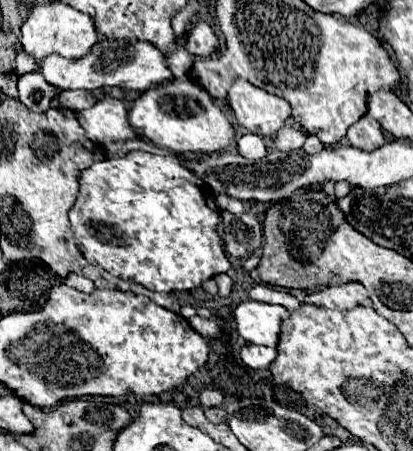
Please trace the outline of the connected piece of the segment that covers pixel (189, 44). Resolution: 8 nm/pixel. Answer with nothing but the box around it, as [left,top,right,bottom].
[185,21,217,57]

